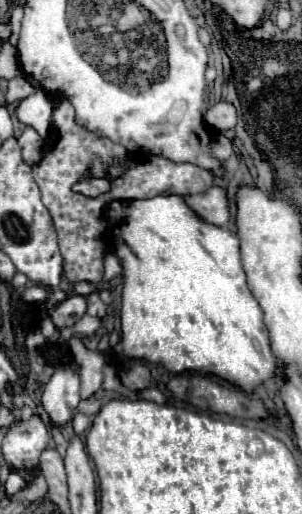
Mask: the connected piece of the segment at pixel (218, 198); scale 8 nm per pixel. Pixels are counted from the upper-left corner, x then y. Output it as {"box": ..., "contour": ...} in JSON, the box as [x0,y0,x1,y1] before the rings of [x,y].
{"box":[185,185,231,227],"contour":[[[213,185],[213,187],[209,187],[203,193],[187,195],[185,201],[207,223],[223,227],[223,225],[227,225],[227,221],[231,217],[231,213],[229,213],[229,199],[227,199],[227,189],[225,187]]]}

